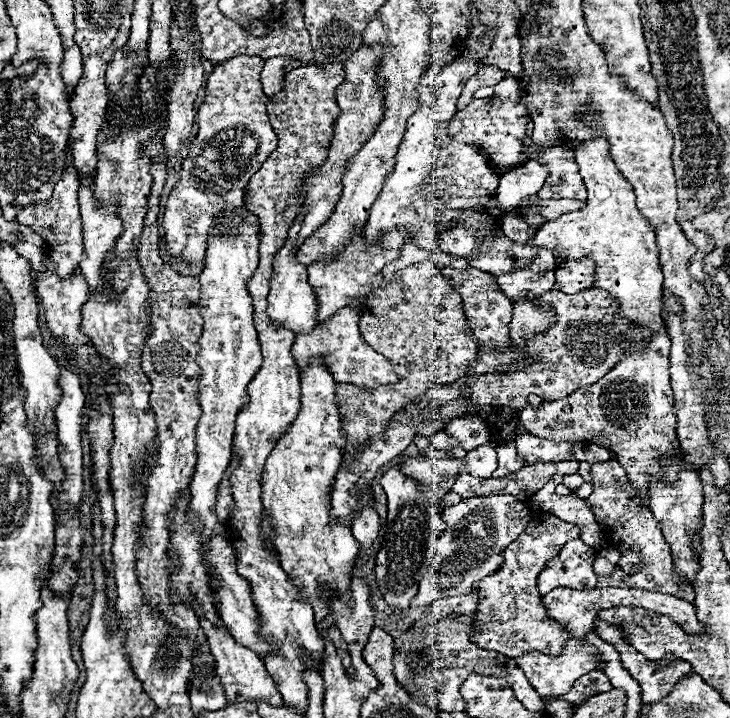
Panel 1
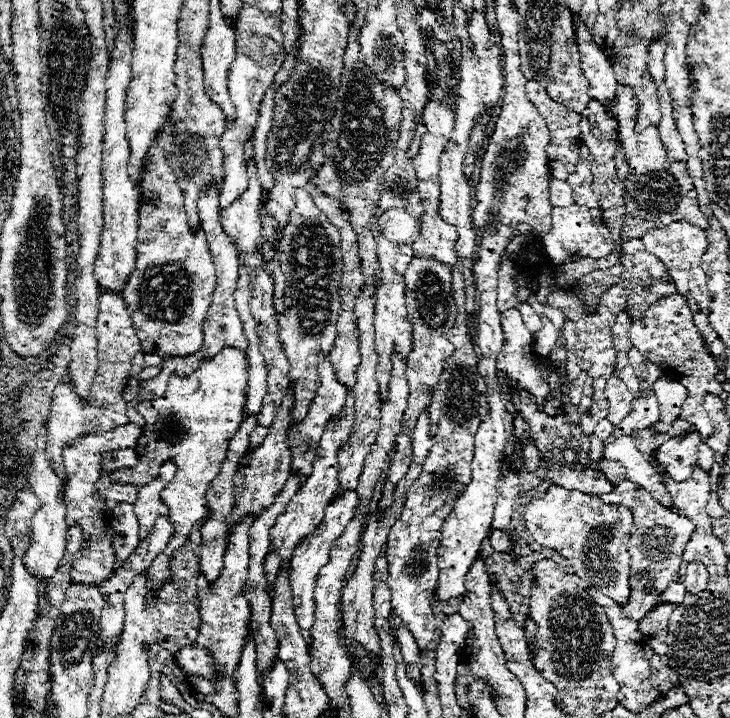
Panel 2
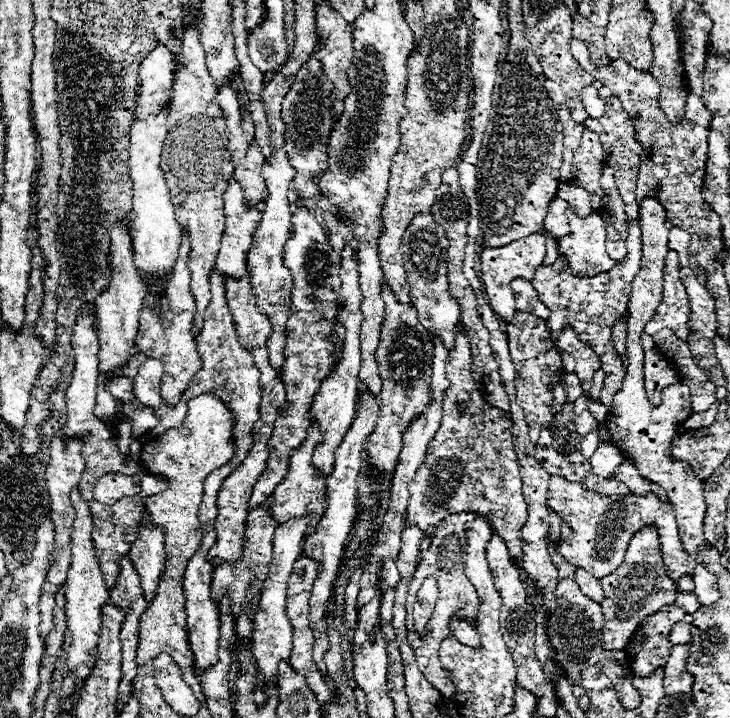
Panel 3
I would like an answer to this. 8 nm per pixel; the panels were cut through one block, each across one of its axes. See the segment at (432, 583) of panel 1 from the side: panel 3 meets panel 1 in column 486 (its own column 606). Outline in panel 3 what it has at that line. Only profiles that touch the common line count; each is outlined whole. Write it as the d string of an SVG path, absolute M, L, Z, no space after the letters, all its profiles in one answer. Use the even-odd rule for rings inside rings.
M558 474L550 476L550 488L548 488L548 508L560 514L562 520L566 520L572 530L574 538L564 544L554 544L558 552L574 566L584 568L596 578L604 578L610 572L614 572L626 554L630 538L644 526L656 526L656 532L660 532L660 550L664 552L664 566L668 576L676 582L682 576L692 576L696 570L696 560L684 550L678 526L674 520L674 508L670 502L662 502L656 494L646 496L602 496L594 490L588 490L576 482L568 482Z

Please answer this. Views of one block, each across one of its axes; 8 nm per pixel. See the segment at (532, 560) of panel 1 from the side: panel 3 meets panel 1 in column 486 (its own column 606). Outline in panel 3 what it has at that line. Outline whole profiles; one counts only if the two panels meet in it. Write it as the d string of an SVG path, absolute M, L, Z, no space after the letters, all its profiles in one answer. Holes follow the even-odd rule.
M648 526L636 532L630 538L624 564L620 564L620 568L616 568L612 576L606 576L600 582L604 588L604 600L600 602L602 614L604 614L600 646L604 650L622 650L628 644L636 626L642 624L646 616L652 616L660 612L660 608L674 604L674 598L676 598L674 582L666 576L666 570L664 570L656 528Z

